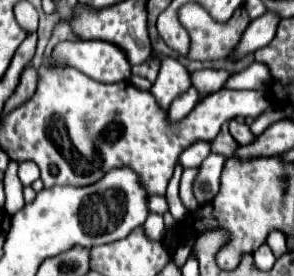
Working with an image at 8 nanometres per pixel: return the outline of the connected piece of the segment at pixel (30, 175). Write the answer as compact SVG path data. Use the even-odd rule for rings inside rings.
M21 162L19 164L19 180L23 186L31 186L39 178L39 168L35 162Z

